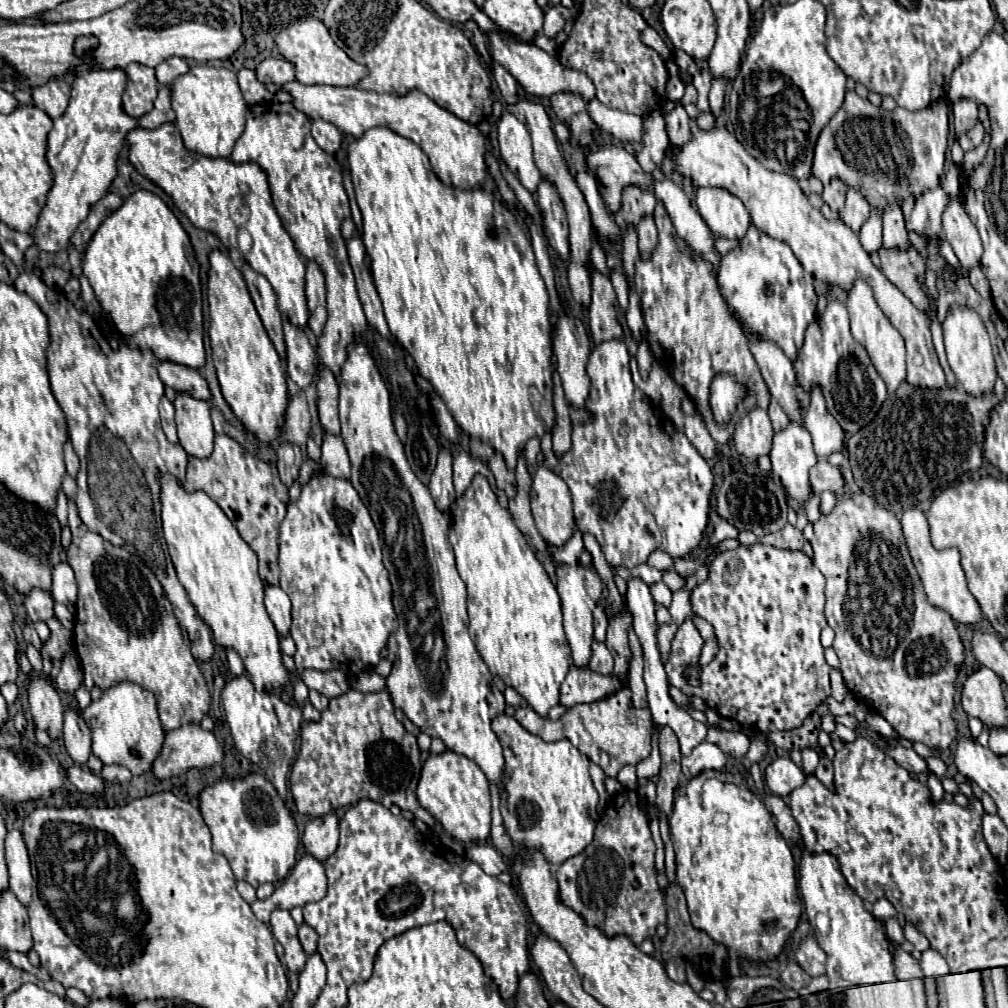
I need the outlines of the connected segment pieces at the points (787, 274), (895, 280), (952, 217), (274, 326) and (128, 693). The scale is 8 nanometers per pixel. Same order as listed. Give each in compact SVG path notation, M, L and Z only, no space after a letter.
M750 226L746 236L740 240L740 244L734 250L730 250L726 256L722 256L718 286L728 302L728 308L734 312L738 322L742 322L744 332L756 332L760 334L760 338L776 342L790 360L796 358L798 348L804 342L804 330L816 314L816 292L812 288L812 282L804 278L804 268L788 244L764 234L756 226Z
M880 248L880 260L882 260L882 272L884 276L918 308L926 310L928 298L922 294L920 284L916 282L918 274L926 272L926 262L916 248L910 248L908 252L898 250L884 250Z
M952 198L942 214L942 228L944 236L954 248L954 254L958 256L964 270L970 270L972 266L980 264L982 256L982 242L978 236L976 226L970 222L966 210L962 204Z
M244 264L242 272L244 272L246 284L248 284L250 296L254 300L254 306L262 318L262 324L264 324L280 360L284 362L286 360L286 346L284 346L284 334L282 334L282 318L276 308L276 294L272 290L270 282L262 274L256 274L248 264Z
M118 682L104 690L100 700L92 702L82 716L92 730L92 754L98 756L102 764L124 766L132 772L132 776L152 772L166 738L154 692L134 682Z

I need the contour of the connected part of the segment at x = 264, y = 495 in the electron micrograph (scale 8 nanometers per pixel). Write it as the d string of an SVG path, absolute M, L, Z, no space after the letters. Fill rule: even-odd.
M216 436L214 452L206 460L188 458L188 472L182 486L192 490L204 490L210 494L212 480L218 478L224 484L224 494L216 498L216 504L238 528L242 540L256 552L260 562L260 578L268 586L278 586L278 524L284 520L288 504L288 488L280 482L276 464L254 458L254 466L248 464L248 454L230 436Z

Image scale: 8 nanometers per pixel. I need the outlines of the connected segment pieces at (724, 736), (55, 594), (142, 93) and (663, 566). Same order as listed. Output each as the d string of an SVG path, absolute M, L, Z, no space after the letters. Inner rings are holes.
M710 726L710 742L720 746L722 752L732 754L738 760L742 760L744 754L748 752L748 748L750 748L750 740L744 734L740 734L740 732L724 732L724 730L712 728L712 726Z
M60 562L54 566L54 582L52 582L52 598L56 602L62 602L72 614L76 612L76 596L78 596L78 584L74 570L68 562Z
M130 64L124 68L124 72L126 72L126 90L122 96L122 110L132 118L140 118L152 110L152 102L158 92L154 68Z
M656 550L656 552L650 554L648 564L650 564L652 568L658 568L658 570L670 570L670 566L672 566L672 558L668 558L668 554Z

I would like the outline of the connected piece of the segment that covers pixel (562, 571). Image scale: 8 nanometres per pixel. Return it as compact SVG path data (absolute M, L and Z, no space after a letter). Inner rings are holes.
M560 564L556 568L556 590L562 600L562 612L564 612L564 632L572 648L572 658L576 666L586 666L588 664L588 654L590 654L590 644L592 644L592 608L602 596L602 582L598 574L586 566L576 564Z

